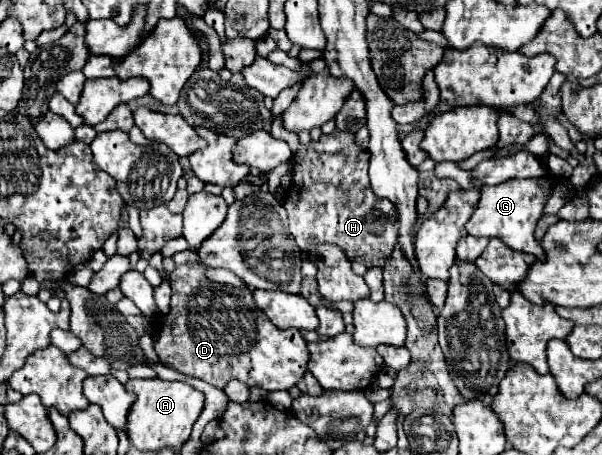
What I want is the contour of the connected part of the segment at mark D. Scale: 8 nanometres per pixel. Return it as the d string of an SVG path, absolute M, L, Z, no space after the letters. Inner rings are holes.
M201 262L181 264L171 272L171 310L155 318L155 338L153 346L159 360L183 374L201 378L215 388L225 388L229 380L239 380L247 386L259 386L265 390L287 390L295 386L307 370L307 342L299 330L279 330L267 320L267 316L255 308L251 290L237 290L227 284L213 282L205 276L205 266Z

